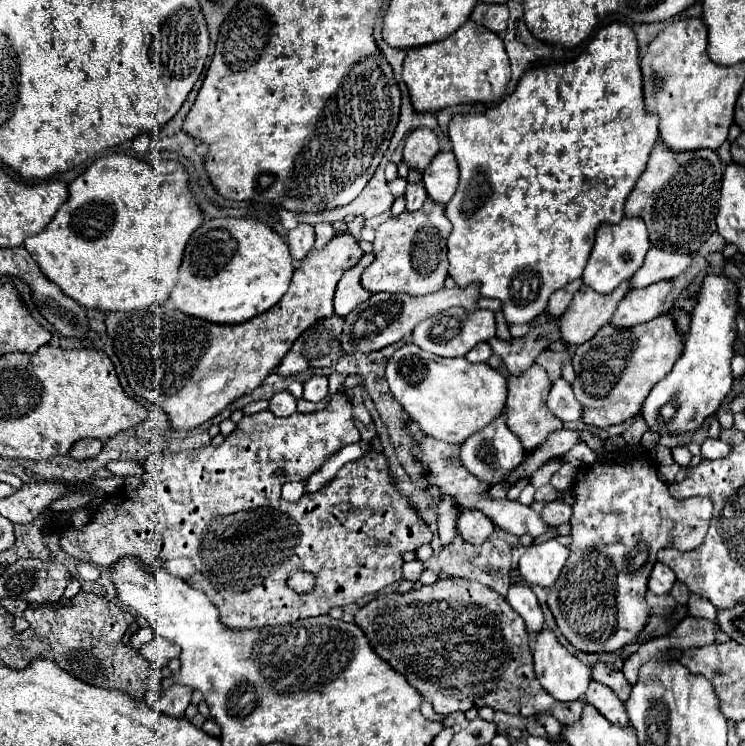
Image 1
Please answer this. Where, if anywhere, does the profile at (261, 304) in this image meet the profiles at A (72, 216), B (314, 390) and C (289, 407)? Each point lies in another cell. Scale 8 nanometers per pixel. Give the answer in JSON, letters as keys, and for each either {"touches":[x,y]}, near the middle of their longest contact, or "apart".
{"A":{"touches":[182,259]},"B":"apart","C":"apart"}

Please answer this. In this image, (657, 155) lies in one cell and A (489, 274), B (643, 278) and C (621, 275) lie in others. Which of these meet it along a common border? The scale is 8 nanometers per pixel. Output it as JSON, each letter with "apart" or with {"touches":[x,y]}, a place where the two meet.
{"A":{"touches":[638,178]},"B":{"touches":[671,252]},"C":{"touches":[644,225]}}

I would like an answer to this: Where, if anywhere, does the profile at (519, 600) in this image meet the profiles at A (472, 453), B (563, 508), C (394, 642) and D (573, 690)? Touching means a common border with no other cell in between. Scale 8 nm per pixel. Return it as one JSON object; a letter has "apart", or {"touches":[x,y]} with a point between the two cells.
{"A":"apart","B":"apart","C":{"touches":[520,616]},"D":{"touches":[538,632]}}

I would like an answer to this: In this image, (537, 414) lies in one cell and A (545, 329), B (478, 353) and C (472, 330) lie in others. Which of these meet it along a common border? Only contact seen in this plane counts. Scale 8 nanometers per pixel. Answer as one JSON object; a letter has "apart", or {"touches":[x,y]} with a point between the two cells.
{"A":{"touches":[522,372]},"B":"apart","C":"apart"}

